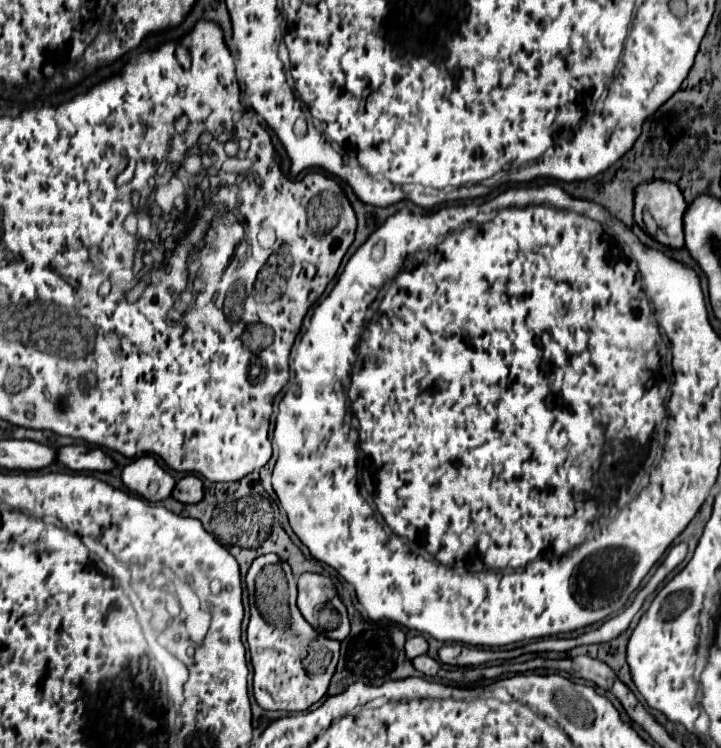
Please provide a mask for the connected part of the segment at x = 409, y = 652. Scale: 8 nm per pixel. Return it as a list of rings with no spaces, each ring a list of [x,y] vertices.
[[[414,636],[410,640],[406,640],[406,656],[412,660],[416,656],[422,656],[426,654],[428,650],[428,642],[422,638],[422,636]]]

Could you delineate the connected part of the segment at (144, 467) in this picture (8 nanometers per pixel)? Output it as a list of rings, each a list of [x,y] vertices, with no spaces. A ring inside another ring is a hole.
[[[140,456],[138,460],[124,466],[122,482],[126,484],[126,488],[150,502],[160,502],[168,498],[176,484],[176,480],[168,472],[164,472],[152,456]],[[150,482],[154,482],[158,490],[150,490]]]

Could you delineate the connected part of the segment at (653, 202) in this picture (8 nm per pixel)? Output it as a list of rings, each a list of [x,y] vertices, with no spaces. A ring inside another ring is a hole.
[[[650,180],[650,184],[640,184],[638,192],[634,192],[634,218],[644,228],[642,210],[648,208],[656,220],[654,238],[670,248],[684,246],[682,232],[682,214],[686,210],[686,202],[676,184],[666,180]]]

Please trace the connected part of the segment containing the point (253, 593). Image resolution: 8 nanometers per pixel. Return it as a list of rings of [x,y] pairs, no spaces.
[[[278,554],[258,556],[246,574],[250,624],[248,648],[254,668],[254,698],[264,710],[304,712],[328,690],[340,642],[318,634],[296,608],[296,578]]]

